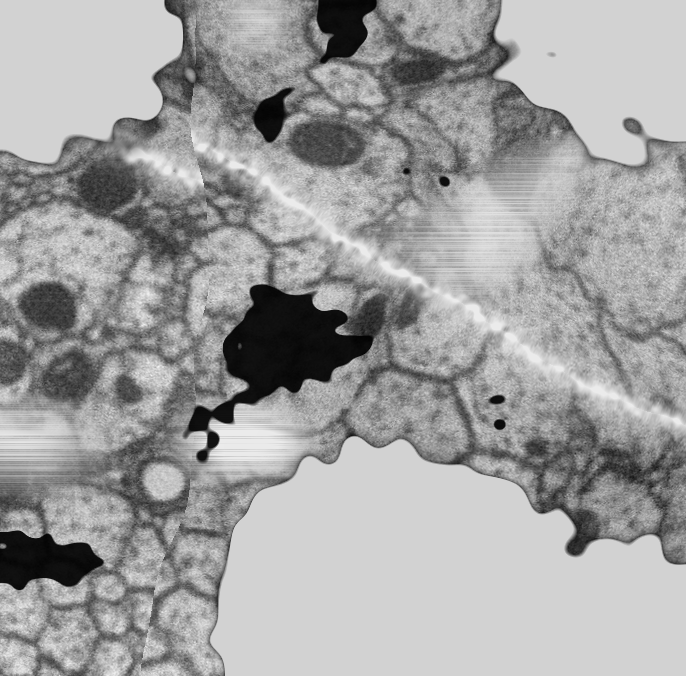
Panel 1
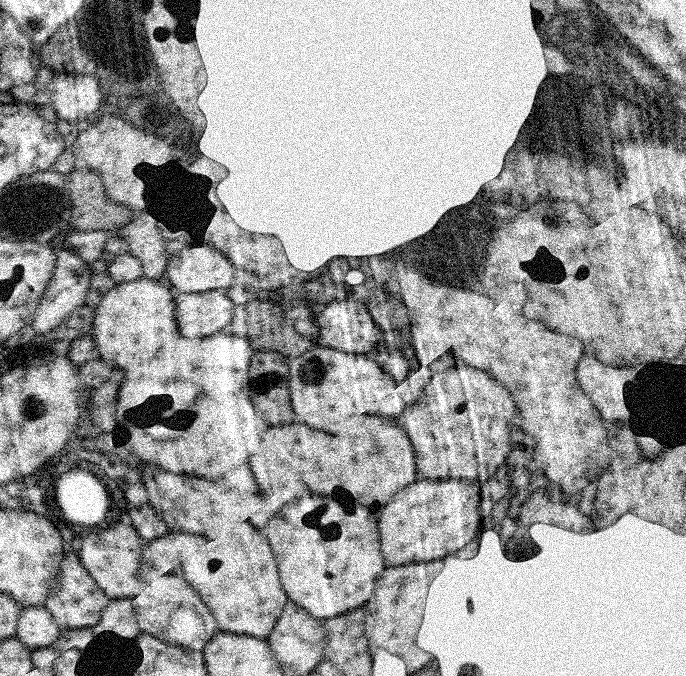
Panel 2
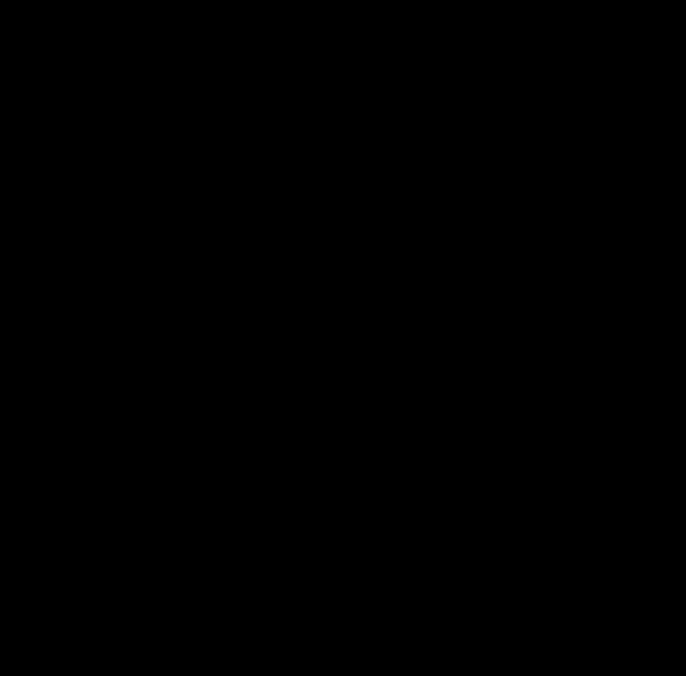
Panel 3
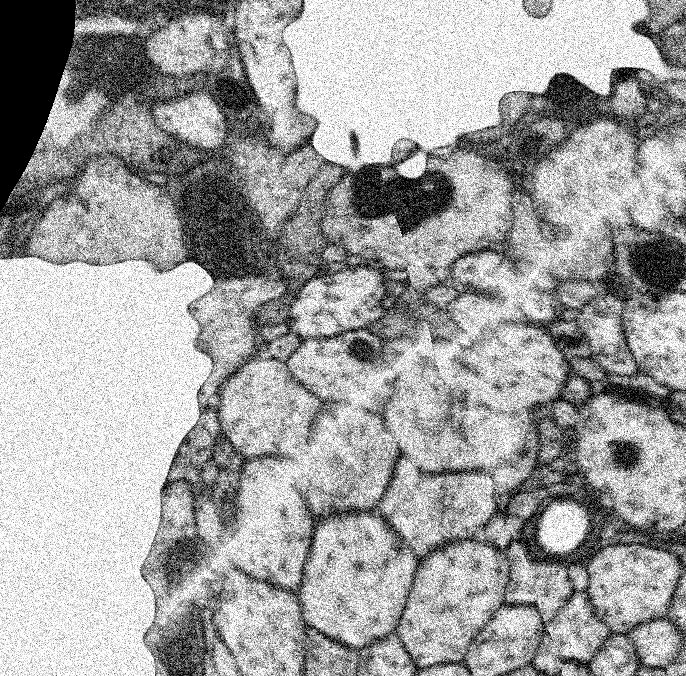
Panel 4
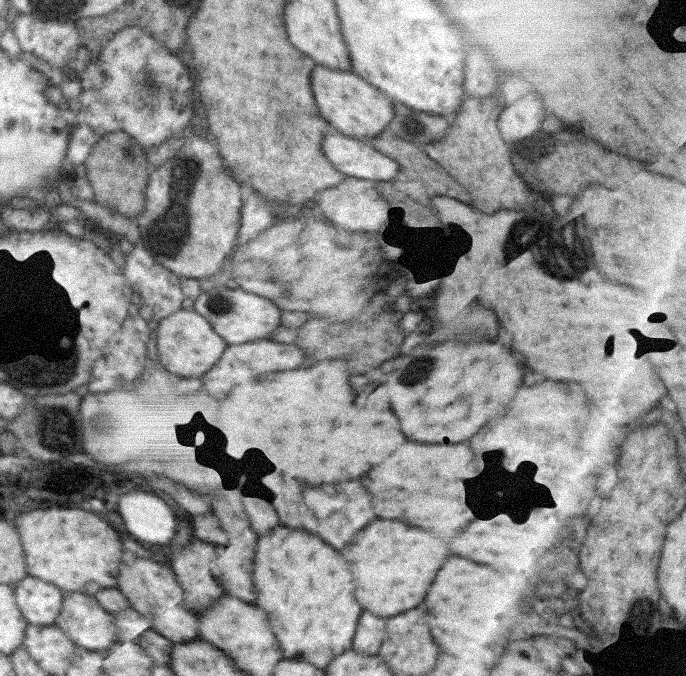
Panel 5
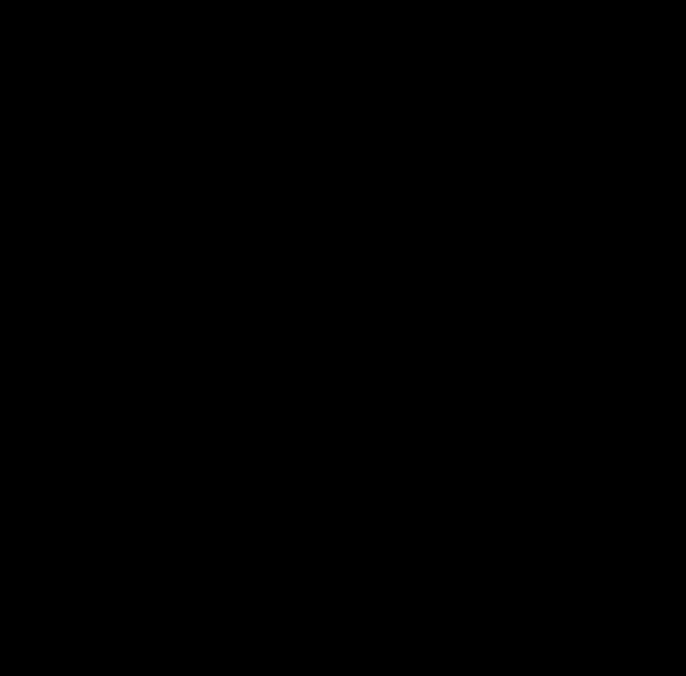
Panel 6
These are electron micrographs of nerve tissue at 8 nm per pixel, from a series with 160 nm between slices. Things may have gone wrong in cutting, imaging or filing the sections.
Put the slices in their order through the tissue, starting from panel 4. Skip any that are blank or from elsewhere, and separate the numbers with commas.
4, 2, 1, 5

